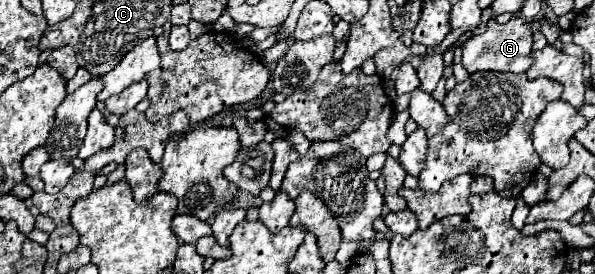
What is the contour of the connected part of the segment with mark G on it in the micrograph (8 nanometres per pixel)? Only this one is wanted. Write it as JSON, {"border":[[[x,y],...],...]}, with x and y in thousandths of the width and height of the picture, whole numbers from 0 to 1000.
{"border":[[[866,58],[852,88],[839,88],[832,66],[818,80],[818,109],[805,131],[792,131],[788,146],[778,153],[778,241],[788,270],[805,263],[805,255],[832,255],[832,263],[886,263],[896,241],[896,204],[892,204],[892,168],[896,168],[896,117],[889,88]]]}

